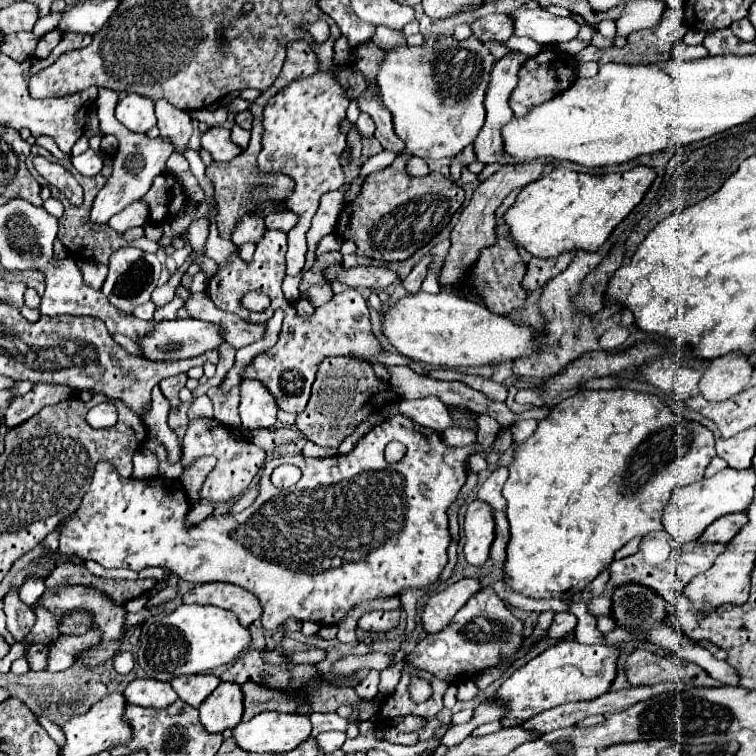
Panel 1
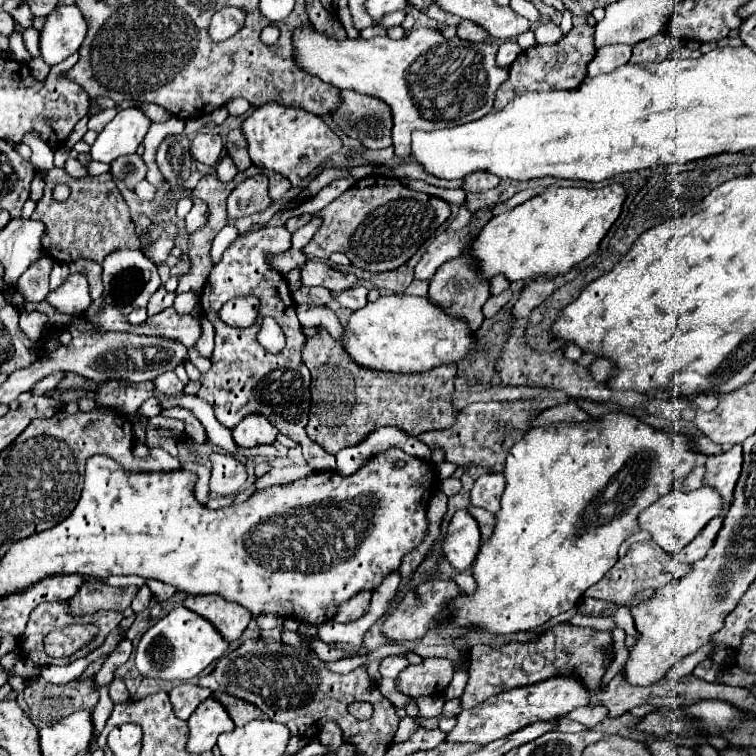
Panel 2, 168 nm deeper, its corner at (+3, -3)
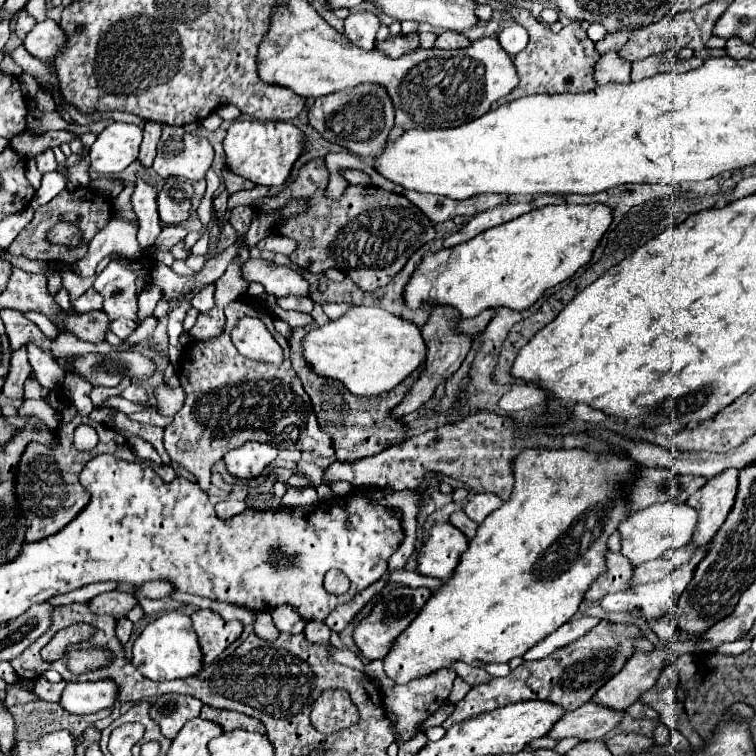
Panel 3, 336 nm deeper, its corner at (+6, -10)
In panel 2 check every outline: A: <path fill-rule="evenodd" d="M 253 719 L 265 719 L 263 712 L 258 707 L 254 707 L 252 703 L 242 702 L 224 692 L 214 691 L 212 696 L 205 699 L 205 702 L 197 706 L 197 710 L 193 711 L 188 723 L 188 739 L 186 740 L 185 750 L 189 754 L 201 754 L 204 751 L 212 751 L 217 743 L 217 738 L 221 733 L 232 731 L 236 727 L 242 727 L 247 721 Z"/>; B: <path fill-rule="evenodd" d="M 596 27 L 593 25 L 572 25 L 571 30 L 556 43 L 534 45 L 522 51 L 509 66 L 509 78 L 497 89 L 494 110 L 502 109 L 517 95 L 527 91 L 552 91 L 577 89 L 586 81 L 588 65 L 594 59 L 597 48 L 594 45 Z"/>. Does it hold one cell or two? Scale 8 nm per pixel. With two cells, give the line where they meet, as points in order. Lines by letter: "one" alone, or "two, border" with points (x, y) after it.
A: two, border (211, 696), (226, 710), (226, 713), (235, 725)
B: one

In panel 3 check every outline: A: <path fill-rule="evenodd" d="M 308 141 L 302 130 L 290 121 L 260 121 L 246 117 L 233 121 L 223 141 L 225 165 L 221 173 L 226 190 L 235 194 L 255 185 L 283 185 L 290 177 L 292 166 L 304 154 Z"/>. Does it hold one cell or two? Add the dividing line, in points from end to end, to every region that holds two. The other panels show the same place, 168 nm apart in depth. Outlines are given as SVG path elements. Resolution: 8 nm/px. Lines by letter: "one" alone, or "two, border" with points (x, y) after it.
A: two, border (224, 165), (243, 175), (254, 185)

